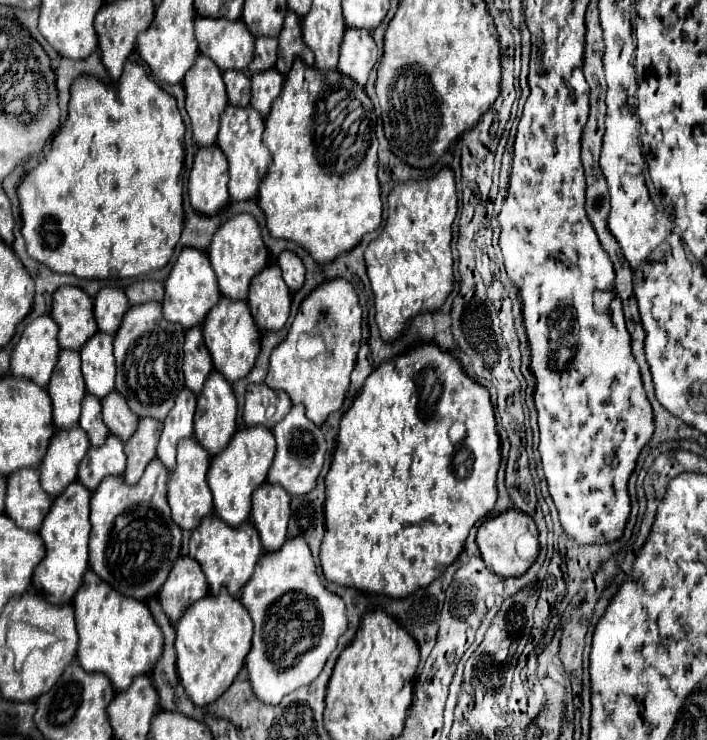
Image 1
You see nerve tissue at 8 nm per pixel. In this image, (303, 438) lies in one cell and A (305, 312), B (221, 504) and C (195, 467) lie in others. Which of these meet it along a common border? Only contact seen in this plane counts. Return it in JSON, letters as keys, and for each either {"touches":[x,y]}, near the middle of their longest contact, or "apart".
{"A":{"touches":[306,416]},"B":{"touches":[274,454]},"C":"apart"}

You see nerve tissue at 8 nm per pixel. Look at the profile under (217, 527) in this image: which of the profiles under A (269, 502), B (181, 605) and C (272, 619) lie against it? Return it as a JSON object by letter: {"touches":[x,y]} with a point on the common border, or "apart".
{"A":{"touches":[258,533]},"B":{"touches":[202,571]},"C":{"touches":[251,575]}}

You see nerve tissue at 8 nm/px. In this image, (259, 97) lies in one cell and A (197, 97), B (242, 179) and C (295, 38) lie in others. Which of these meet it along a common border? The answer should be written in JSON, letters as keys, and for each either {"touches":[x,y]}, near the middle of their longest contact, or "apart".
{"A":"apart","B":{"touches":[258,112]},"C":{"touches":[278,72]}}

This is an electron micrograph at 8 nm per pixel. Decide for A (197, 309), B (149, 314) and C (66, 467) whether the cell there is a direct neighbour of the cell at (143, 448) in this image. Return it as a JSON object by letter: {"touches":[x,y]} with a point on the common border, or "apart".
{"A":"apart","B":{"touches":[153,418]},"C":"apart"}

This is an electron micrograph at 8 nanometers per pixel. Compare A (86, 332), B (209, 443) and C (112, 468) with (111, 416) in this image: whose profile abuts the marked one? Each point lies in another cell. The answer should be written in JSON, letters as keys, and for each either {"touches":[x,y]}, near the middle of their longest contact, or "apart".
{"A":"apart","B":"apart","C":{"touches":[117,437]}}

